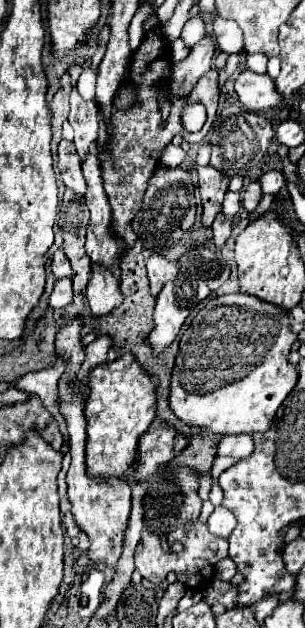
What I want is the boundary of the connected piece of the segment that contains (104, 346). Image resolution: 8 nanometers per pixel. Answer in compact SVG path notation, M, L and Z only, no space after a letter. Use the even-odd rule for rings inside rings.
M99 336L95 342L91 342L87 346L87 358L81 366L81 372L79 372L79 380L85 380L85 376L99 364L103 364L107 360L107 354L111 350L111 344L113 344L113 338L111 336Z

